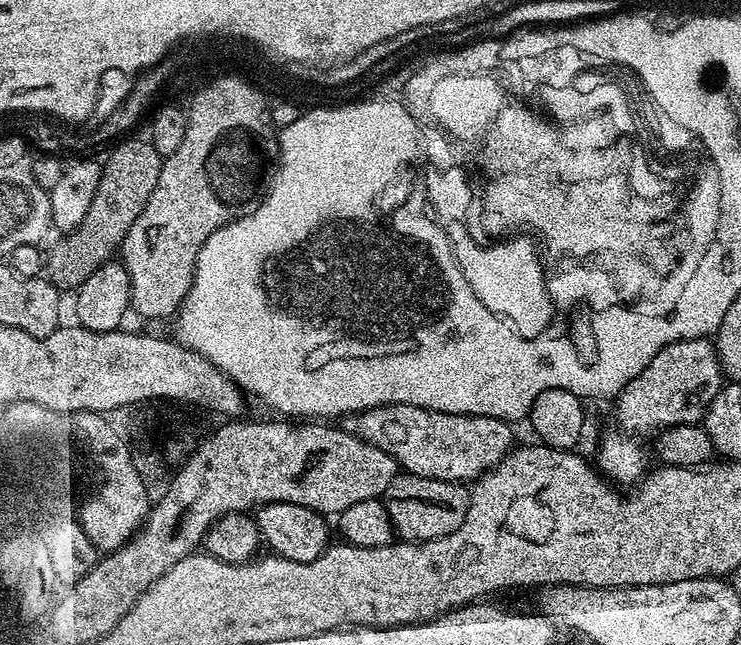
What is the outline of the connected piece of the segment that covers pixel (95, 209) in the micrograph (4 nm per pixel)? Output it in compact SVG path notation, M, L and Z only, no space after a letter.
M124 138L116 145L116 149L108 156L108 161L105 159L102 164L102 178L98 182L98 190L94 190L94 202L90 202L90 210L86 210L86 218L82 218L82 222L78 227L73 228L71 232L61 235L60 241L52 248L52 253L49 251L46 256L46 279L53 289L61 290L60 288L72 288L71 290L79 289L82 282L86 282L86 278L90 278L90 274L94 274L94 270L98 270L103 264L109 263L117 255L120 243L126 238L126 234L130 230L130 226L134 226L134 218L138 218L138 214L142 214L142 210L146 206L147 200L150 198L150 194L154 194L154 186L158 186L158 174L160 173L160 166L162 163L162 157L158 150L147 140L128 140L130 138Z

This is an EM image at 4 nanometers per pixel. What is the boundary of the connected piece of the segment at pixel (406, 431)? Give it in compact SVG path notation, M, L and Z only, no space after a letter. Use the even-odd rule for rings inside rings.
M380 404L376 408L349 412L343 417L342 427L345 432L357 436L362 442L370 442L370 446L378 446L378 450L390 454L390 458L394 458L407 475L431 480L475 482L501 458L508 455L514 444L513 425L507 420L500 420L498 417L471 416L466 413L444 413L406 404Z

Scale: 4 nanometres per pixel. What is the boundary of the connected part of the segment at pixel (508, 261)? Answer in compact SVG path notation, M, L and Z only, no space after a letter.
M458 226L452 238L456 242L456 268L459 275L463 276L464 283L475 292L482 304L496 313L499 320L509 322L513 330L526 339L541 336L550 329L548 327L553 327L555 308L550 306L550 298L544 294L544 288L542 288L542 262L536 262L532 248L526 242L512 242L502 248L480 250L466 238L466 232L460 230Z

